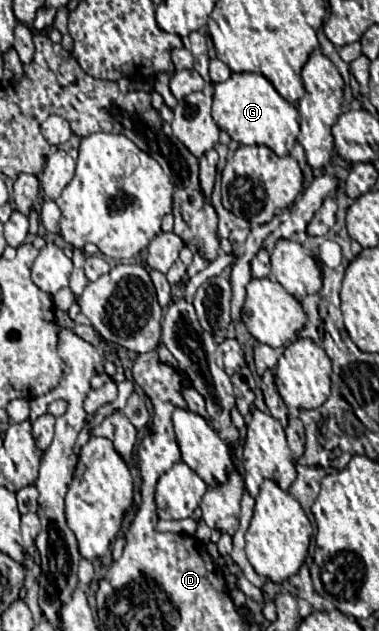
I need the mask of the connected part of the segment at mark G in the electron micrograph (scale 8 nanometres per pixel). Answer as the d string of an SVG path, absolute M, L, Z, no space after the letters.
M232 74L226 82L214 84L214 104L212 118L220 130L226 130L232 140L240 144L262 144L272 148L278 156L286 156L296 144L300 132L298 110L294 104L286 102L272 82L262 74Z

